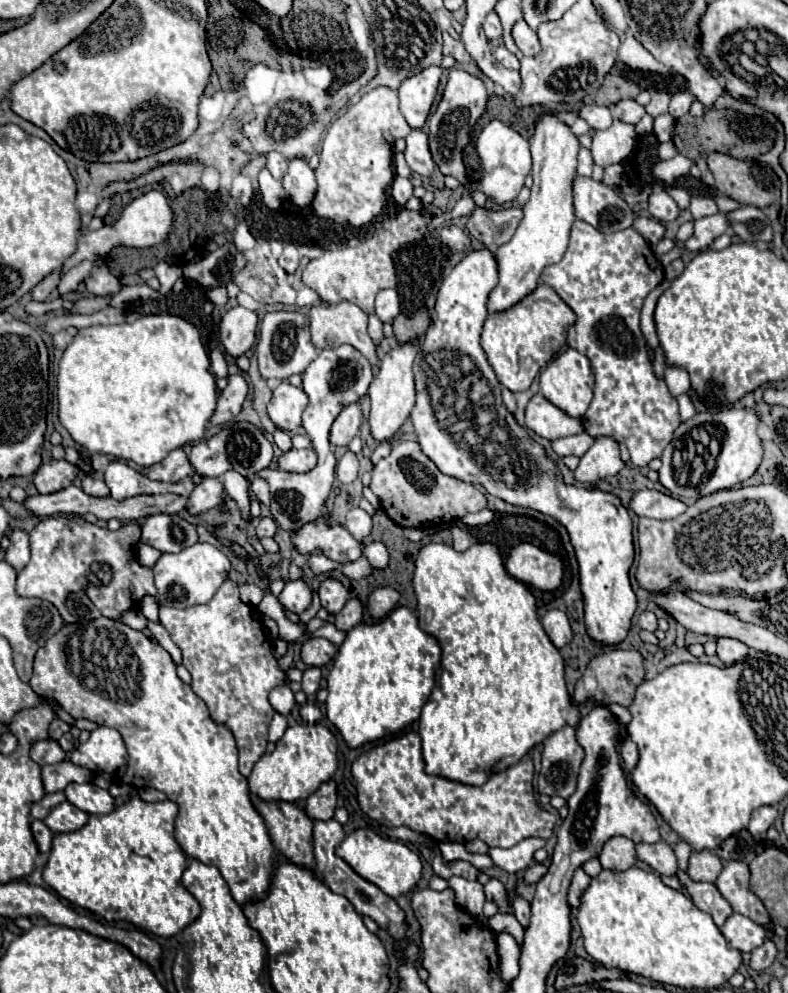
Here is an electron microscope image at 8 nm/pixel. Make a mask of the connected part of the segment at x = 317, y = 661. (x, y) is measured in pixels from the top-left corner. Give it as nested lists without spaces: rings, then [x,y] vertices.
[[[311,638],[301,648],[301,660],[307,666],[325,666],[337,654],[337,646],[325,638]]]

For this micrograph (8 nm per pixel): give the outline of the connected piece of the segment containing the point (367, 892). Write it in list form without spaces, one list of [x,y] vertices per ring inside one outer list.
[[[313,820],[315,828],[313,828],[313,850],[315,850],[315,862],[317,862],[317,870],[321,872],[325,884],[335,892],[335,894],[341,894],[345,896],[353,908],[361,914],[361,916],[369,916],[373,918],[381,928],[389,930],[391,936],[395,938],[403,938],[405,934],[405,926],[403,926],[403,920],[405,920],[405,914],[403,910],[395,904],[395,900],[387,894],[383,894],[375,884],[363,880],[359,874],[355,874],[347,862],[343,862],[339,856],[335,856],[335,848],[341,844],[341,840],[345,838],[345,830],[343,826],[337,822],[337,820],[327,820],[327,822],[321,822],[321,820]]]

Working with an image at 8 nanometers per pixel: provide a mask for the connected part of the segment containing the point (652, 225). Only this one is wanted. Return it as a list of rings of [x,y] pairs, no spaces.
[[[635,218],[633,222],[633,228],[651,244],[655,246],[661,238],[663,238],[663,226],[657,222],[657,220],[651,220],[651,218]]]

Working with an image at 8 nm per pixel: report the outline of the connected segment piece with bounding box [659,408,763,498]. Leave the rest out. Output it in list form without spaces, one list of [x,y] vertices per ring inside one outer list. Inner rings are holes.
[[[725,408],[725,410],[709,410],[709,412],[703,412],[703,414],[697,414],[695,418],[687,420],[685,424],[681,424],[677,430],[675,430],[675,436],[673,436],[673,442],[665,448],[663,456],[661,456],[661,468],[659,468],[659,482],[669,490],[669,494],[677,496],[677,498],[691,498],[691,496],[707,496],[711,492],[717,492],[717,490],[725,490],[725,488],[739,488],[745,480],[749,480],[755,470],[759,468],[761,464],[761,456],[763,456],[763,446],[761,446],[761,440],[757,436],[757,426],[759,426],[759,416],[753,408]],[[701,424],[713,424],[713,426],[719,426],[725,430],[725,436],[721,440],[721,452],[717,456],[717,466],[711,474],[711,478],[707,480],[705,486],[693,490],[693,488],[681,488],[677,482],[675,482],[675,476],[673,476],[673,466],[671,466],[671,458],[673,458],[673,452],[675,452],[675,444],[681,444],[681,436],[687,434],[687,426],[701,426]]]

